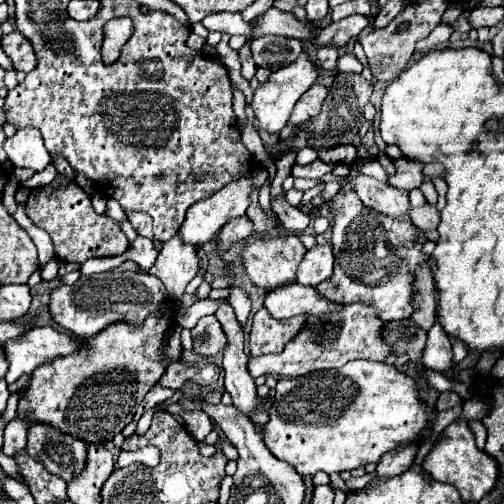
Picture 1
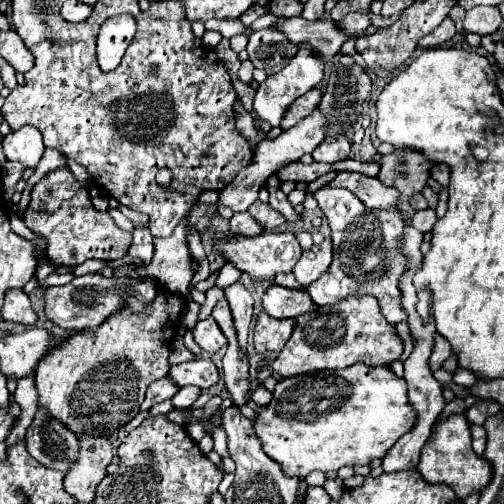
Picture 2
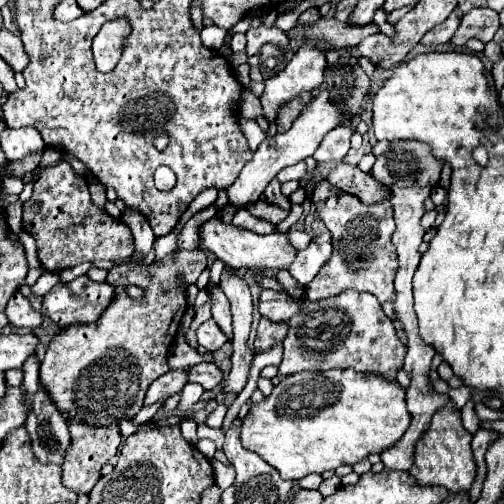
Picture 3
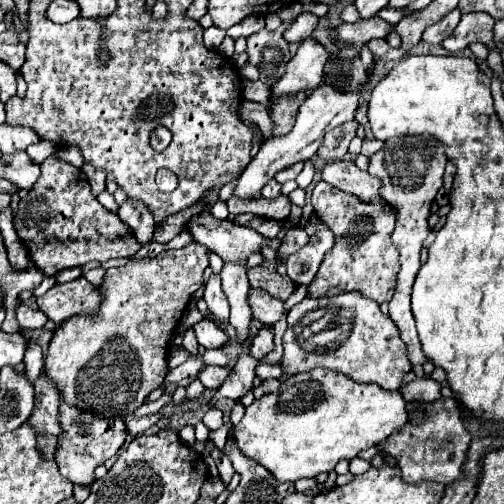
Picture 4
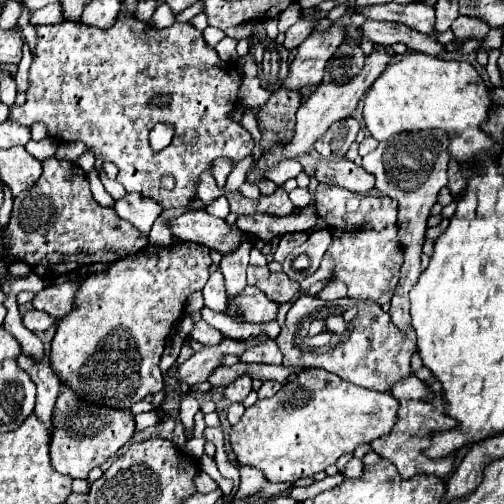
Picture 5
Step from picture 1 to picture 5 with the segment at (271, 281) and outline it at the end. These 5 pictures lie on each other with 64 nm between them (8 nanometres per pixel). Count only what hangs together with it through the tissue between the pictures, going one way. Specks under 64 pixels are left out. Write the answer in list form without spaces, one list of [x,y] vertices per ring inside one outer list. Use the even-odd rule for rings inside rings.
[[[194,210],[178,216],[170,222],[174,238],[204,244],[212,250],[218,250],[222,256],[228,256],[236,252],[236,248],[242,244],[242,234],[248,238],[250,244],[256,242],[252,234],[242,232],[240,228],[232,226],[220,218],[210,216],[206,210]]]

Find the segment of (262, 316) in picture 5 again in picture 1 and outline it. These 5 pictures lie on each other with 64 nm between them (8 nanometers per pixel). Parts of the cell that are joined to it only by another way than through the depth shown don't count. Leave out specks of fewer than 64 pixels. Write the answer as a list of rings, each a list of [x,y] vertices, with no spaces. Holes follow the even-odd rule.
[[[296,282],[268,292],[264,306],[274,318],[292,318],[298,314],[324,316],[328,312],[340,312],[338,302],[324,300],[324,296],[320,296],[314,286],[302,286]]]

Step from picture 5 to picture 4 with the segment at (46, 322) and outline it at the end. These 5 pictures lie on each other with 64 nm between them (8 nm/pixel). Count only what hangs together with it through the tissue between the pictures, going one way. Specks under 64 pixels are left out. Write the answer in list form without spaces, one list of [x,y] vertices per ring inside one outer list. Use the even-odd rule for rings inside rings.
[[[18,300],[18,306],[16,306],[16,320],[20,324],[20,328],[30,328],[30,330],[36,330],[36,328],[42,328],[46,324],[46,314],[40,312],[40,310],[32,310],[30,306],[26,306],[22,300]]]

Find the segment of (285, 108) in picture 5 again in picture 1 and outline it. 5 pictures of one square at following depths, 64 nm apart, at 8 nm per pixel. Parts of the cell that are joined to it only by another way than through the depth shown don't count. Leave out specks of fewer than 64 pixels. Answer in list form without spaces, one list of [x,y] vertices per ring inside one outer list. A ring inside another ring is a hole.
[[[314,84],[312,88],[308,88],[304,92],[304,96],[296,102],[288,124],[300,126],[300,124],[308,122],[310,118],[314,118],[320,112],[320,106],[322,106],[322,102],[324,102],[326,96],[328,96],[328,88],[322,86],[322,84]]]

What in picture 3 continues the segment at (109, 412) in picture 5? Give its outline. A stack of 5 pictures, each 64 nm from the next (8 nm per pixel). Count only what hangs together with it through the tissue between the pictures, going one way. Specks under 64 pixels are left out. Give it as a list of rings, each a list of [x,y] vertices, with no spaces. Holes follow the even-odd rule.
[[[68,420],[70,426],[70,434],[72,434],[72,448],[66,454],[66,462],[62,464],[62,484],[76,492],[76,494],[90,494],[90,490],[94,488],[94,484],[100,480],[100,470],[104,464],[108,464],[108,460],[116,454],[122,436],[118,426],[110,426],[110,428],[92,428],[74,420]]]

